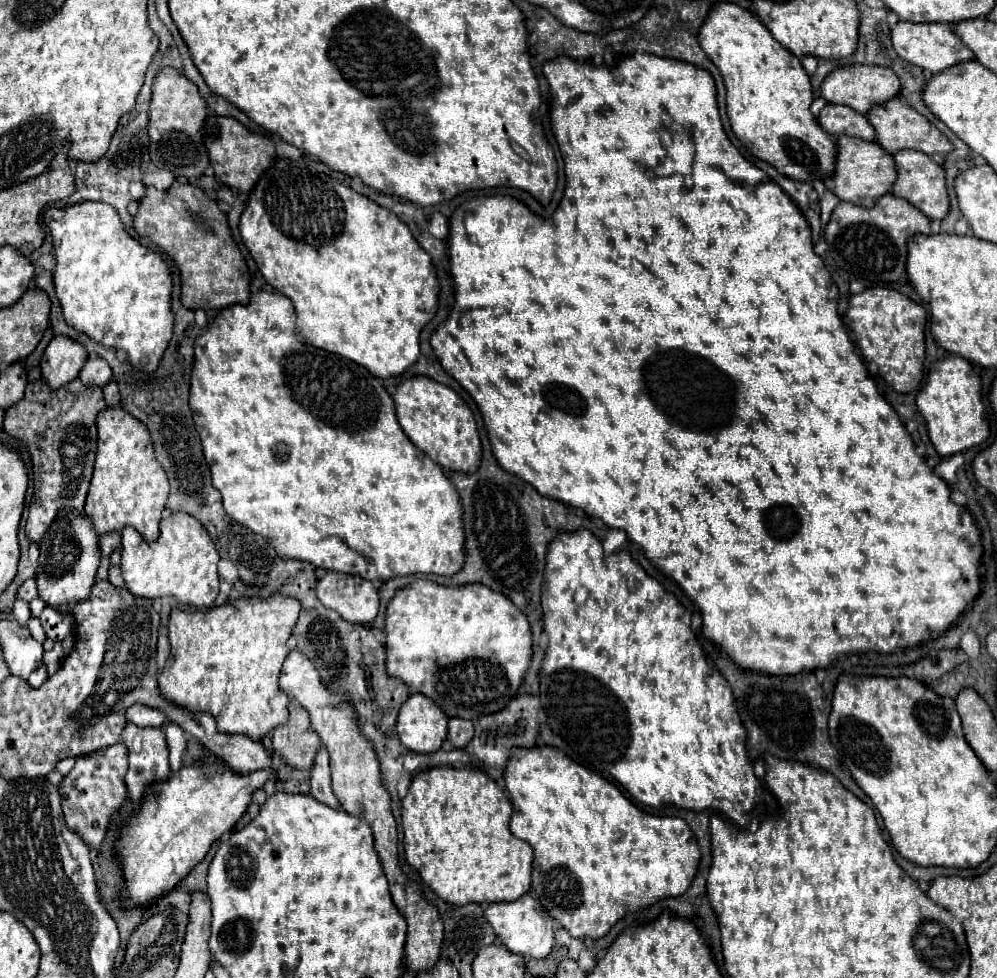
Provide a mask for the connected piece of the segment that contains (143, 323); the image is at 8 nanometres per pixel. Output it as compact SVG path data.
M101 201L77 203L65 209L49 209L43 223L53 237L53 287L61 303L67 325L87 335L95 345L125 351L137 371L153 373L169 345L173 333L171 313L171 271L159 253L149 251L137 239L129 237L119 221L117 211Z

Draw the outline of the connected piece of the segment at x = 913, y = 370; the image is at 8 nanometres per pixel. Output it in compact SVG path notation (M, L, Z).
M871 287L849 299L845 321L861 349L863 361L877 369L877 375L897 393L915 391L923 377L925 361L925 309L915 305L905 295L887 289Z

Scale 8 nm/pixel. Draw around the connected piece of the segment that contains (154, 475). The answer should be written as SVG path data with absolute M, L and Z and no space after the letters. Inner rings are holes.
M121 407L97 415L97 459L85 503L85 515L99 535L133 527L145 541L157 541L161 513L169 497L167 475L153 455L149 431Z

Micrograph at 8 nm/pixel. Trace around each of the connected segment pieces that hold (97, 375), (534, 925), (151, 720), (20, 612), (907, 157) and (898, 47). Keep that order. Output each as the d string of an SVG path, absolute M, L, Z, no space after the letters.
M89 359L83 365L79 379L87 387L105 387L111 381L111 369L103 359Z
M523 895L511 903L491 903L485 911L485 919L491 923L497 939L525 959L543 959L553 947L553 919L531 895Z
M141 703L131 705L131 707L125 711L125 715L127 715L127 719L129 719L131 723L141 725L141 727L161 727L161 725L167 721L167 717L165 717L163 711L151 709L151 707L141 705Z
M15 601L13 605L13 617L17 623L21 623L21 627L27 627L29 619L31 619L31 613L29 613L29 605L25 601Z
M903 149L897 151L893 155L893 161L897 163L897 181L891 187L891 193L895 197L901 197L905 201L909 201L911 205L915 205L923 215L927 215L929 219L943 219L949 211L949 199L947 199L947 189L945 189L945 173L943 167L939 163L935 163L933 159L929 159L929 155L919 153L919 151L911 151L911 149Z
M899 21L891 27L891 43L897 55L921 69L929 69L931 73L943 71L955 63L973 59L973 53L961 43L961 39L953 33L953 25L949 23L907 23Z

